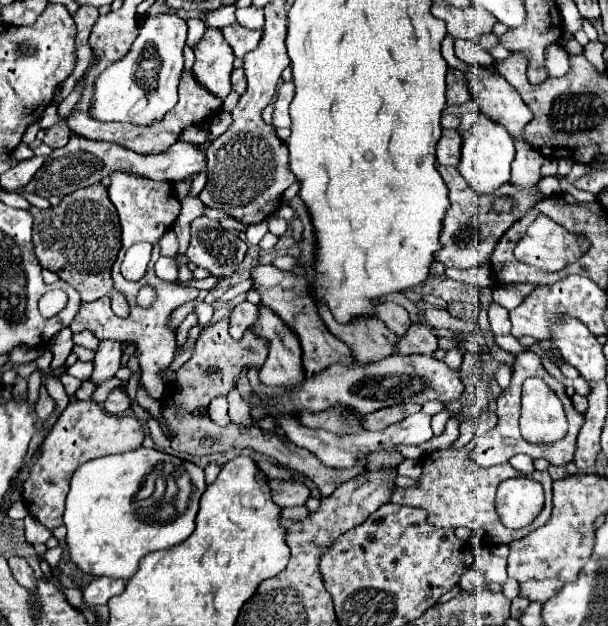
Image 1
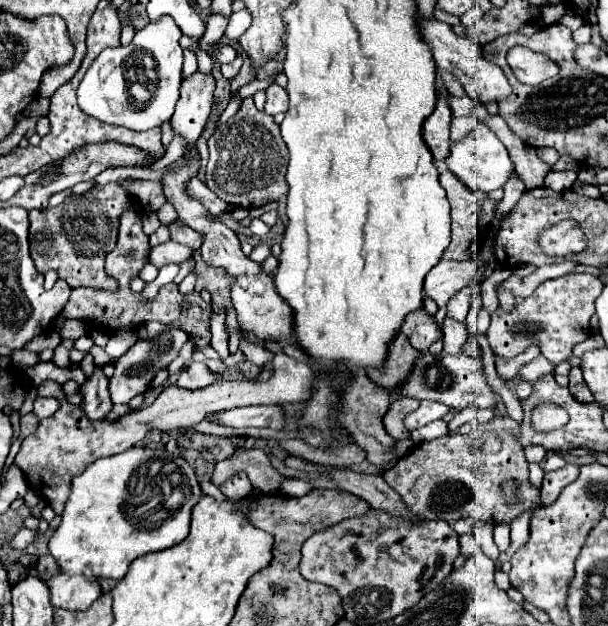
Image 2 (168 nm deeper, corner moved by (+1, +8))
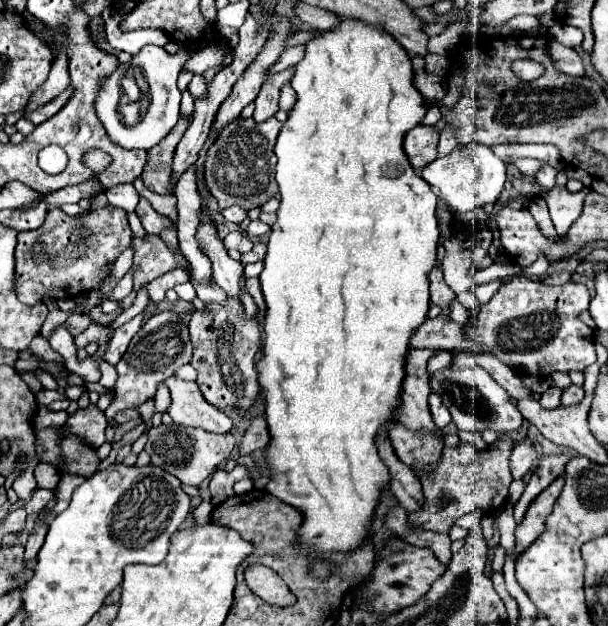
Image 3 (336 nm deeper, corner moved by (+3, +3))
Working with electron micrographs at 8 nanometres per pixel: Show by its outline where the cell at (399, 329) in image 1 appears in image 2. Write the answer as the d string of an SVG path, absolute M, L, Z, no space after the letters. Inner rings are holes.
M416 310L408 314L402 324L402 332L408 336L410 344L422 352L426 352L430 344L434 344L438 338L442 338L442 330L438 330L434 316L426 314L426 310Z

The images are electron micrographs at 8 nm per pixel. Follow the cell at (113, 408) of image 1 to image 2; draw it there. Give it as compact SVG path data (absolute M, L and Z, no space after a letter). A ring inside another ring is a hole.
M178 326L160 332L156 338L138 340L114 364L114 376L110 380L110 396L112 396L112 402L114 404L128 404L134 396L144 394L150 388L150 382L154 380L156 372L168 368L168 364L178 356L178 352L180 352L180 348L184 346L186 340L188 340L188 334L182 328L178 328Z

